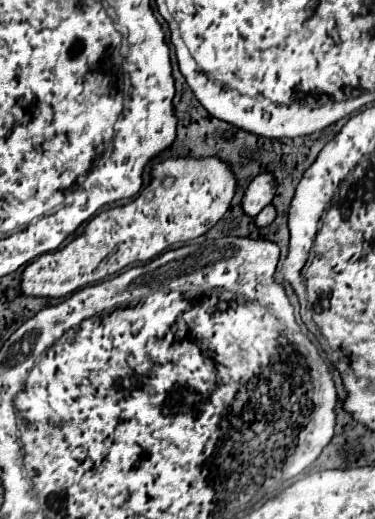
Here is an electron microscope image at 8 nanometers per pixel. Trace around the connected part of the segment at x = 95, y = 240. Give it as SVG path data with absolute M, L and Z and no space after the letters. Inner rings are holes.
M208 157L208 161L162 161L152 169L152 183L134 201L100 211L88 223L86 231L80 237L74 237L64 249L32 261L22 275L22 289L34 297L66 297L118 273L130 263L150 261L164 249L192 241L214 227L228 211L234 191L236 179L232 177L232 171L222 161L216 161L216 157ZM166 177L174 179L170 187L164 185Z

